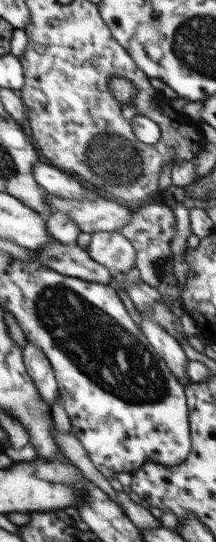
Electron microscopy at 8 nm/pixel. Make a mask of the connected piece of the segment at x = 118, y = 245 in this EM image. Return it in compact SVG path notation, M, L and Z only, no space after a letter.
M94 232L86 248L89 257L112 273L127 274L136 266L136 250L130 240L119 232Z

